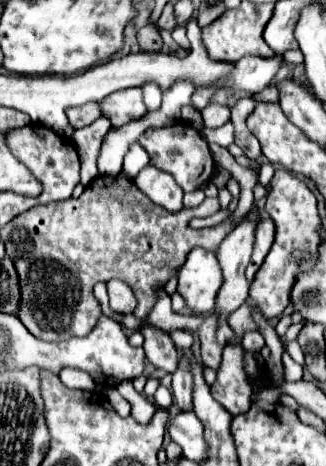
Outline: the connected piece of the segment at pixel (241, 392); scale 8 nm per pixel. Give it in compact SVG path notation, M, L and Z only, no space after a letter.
M241 342L225 346L223 368L217 372L217 382L211 386L211 394L231 416L243 414L251 408L251 384L243 370L244 350Z

